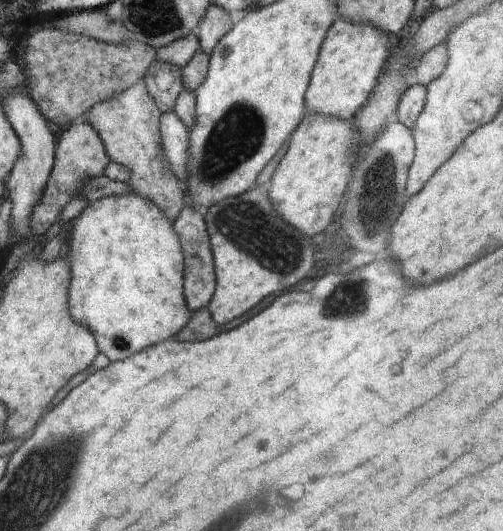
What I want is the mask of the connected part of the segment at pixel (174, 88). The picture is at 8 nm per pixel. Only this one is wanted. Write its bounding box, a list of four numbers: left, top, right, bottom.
[143,60,184,114]

